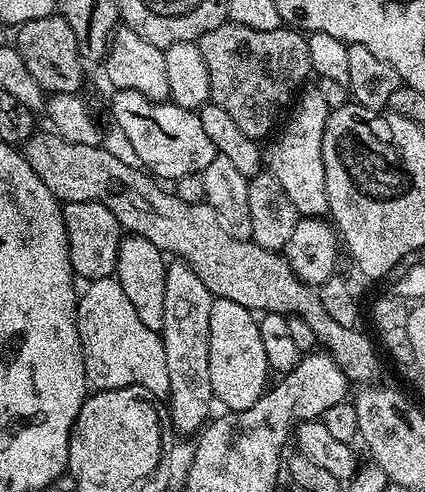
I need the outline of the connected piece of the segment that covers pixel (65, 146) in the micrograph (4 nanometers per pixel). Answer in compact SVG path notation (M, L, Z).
M35 130L24 144L24 154L32 173L52 189L62 203L96 201L104 209L112 209L123 232L139 235L170 257L181 257L190 264L200 281L208 285L210 294L236 301L253 313L280 313L308 321L315 340L340 365L351 384L366 385L378 375L379 348L358 327L340 325L324 310L317 290L308 286L288 265L285 254L256 245L253 239L237 239L220 225L216 209L208 204L180 201L173 190L166 191L155 176L125 163L113 155L106 145L76 145L53 130Z

